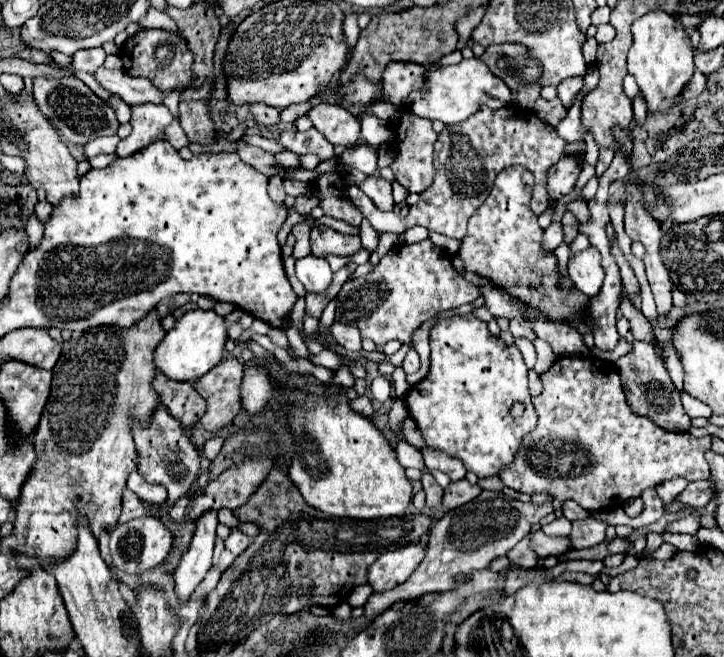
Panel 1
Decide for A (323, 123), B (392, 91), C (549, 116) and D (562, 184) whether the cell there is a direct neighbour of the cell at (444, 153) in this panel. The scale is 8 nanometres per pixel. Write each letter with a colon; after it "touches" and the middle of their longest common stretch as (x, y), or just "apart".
A: apart
B: apart
C: touches (541, 119)
D: touches (547, 175)

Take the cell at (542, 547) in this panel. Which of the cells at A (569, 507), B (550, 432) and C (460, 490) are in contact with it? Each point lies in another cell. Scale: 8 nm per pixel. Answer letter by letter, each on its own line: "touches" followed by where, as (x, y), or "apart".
A: apart
B: apart
C: apart

